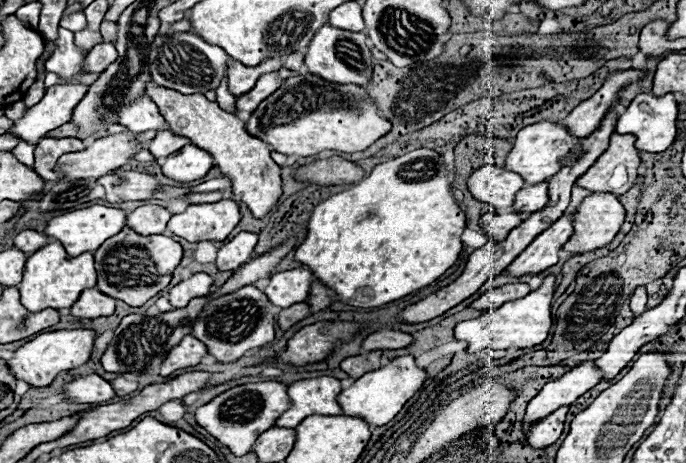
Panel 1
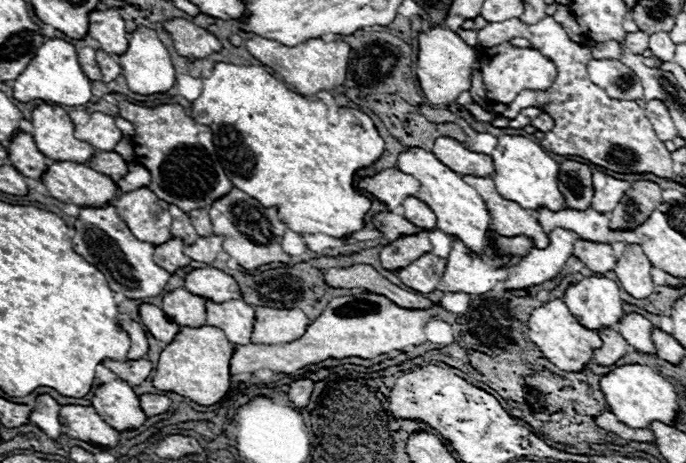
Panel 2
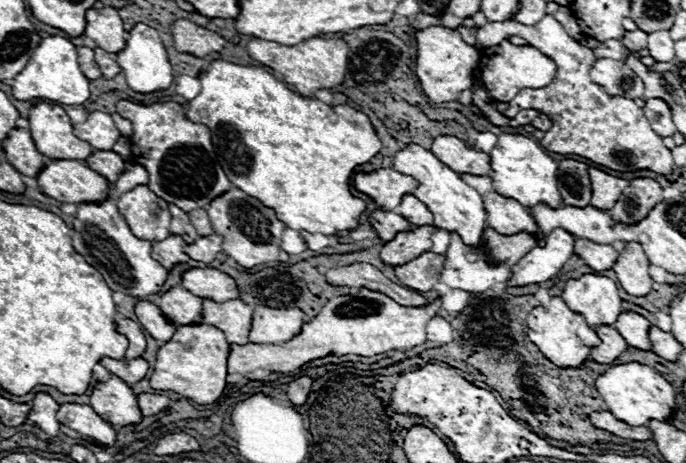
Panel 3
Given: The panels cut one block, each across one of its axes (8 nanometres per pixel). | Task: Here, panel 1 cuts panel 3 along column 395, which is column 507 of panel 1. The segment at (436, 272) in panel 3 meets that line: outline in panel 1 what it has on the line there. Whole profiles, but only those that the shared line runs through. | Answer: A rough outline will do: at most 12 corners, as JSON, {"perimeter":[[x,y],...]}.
{"perimeter":[[568,210],[506,268],[510,276],[540,274],[574,232]]}

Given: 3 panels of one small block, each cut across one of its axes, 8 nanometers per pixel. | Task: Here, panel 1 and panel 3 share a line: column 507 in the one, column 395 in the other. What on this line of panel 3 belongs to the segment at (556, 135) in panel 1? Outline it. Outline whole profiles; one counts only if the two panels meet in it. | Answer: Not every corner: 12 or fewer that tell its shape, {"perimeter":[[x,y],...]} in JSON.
{"perimeter":[[408,144],[394,170],[418,180],[434,224],[480,246],[484,202],[430,150]]}

